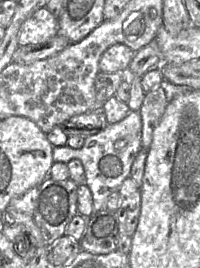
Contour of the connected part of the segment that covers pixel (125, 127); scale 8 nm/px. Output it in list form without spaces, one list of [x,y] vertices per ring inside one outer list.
[[[130,111],[123,120],[108,124],[95,135],[85,138],[81,149],[73,149],[67,145],[53,147],[53,161],[67,164],[72,159],[78,159],[85,170],[85,185],[93,196],[92,214],[106,208],[108,197],[118,192],[123,181],[130,176],[132,164],[141,150],[142,119],[140,112]]]

